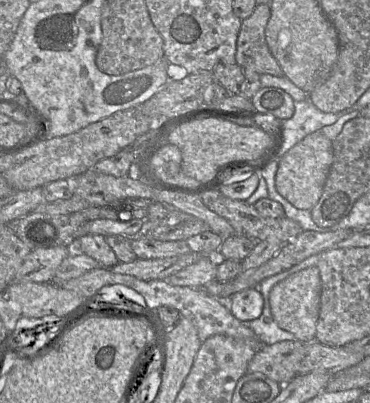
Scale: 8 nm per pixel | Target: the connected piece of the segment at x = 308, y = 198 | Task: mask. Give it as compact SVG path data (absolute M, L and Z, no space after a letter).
M320 130L307 135L281 158L275 177L277 191L293 206L312 210L319 201L333 163L333 141Z

